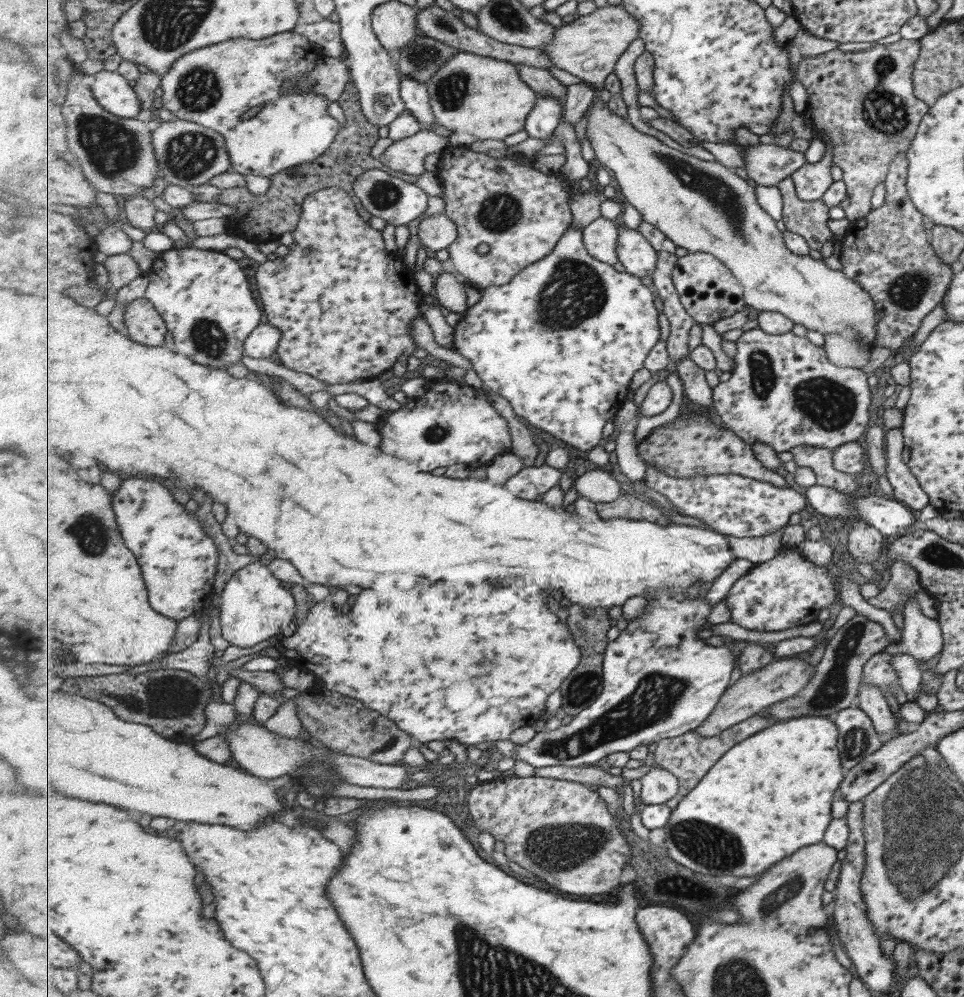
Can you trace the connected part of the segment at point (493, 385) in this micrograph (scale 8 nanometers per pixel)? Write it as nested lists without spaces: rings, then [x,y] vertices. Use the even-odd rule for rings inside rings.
[[[573,224],[565,231],[557,246],[539,263],[533,263],[524,268],[511,282],[497,287],[487,287],[483,291],[482,300],[472,307],[468,307],[468,310],[462,314],[460,321],[454,326],[454,349],[470,361],[474,374],[479,377],[482,384],[481,391],[486,395],[497,394],[499,397],[504,397],[518,416],[522,416],[533,427],[542,429],[564,444],[580,451],[595,448],[603,440],[605,424],[609,420],[613,421],[628,401],[635,372],[644,368],[649,353],[662,338],[660,325],[662,312],[659,313],[657,306],[655,306],[655,289],[647,288],[641,282],[641,277],[629,274],[627,271],[617,272],[612,264],[597,260],[586,249],[584,228]]]

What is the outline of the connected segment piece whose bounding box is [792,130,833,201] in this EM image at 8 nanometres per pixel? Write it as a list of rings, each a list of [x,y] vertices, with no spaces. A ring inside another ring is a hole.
[[[813,132],[812,138],[818,138],[825,145],[823,160],[815,164],[805,164],[792,174],[796,184],[796,191],[801,200],[820,200],[827,187],[833,182],[829,175],[829,167],[832,166],[832,146],[826,134]]]

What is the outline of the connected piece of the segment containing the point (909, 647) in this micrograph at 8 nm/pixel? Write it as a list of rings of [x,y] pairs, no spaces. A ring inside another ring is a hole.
[[[915,592],[904,602],[901,641],[889,644],[883,650],[888,654],[910,654],[917,661],[933,658],[942,649],[942,634],[936,619],[925,617],[914,599]]]

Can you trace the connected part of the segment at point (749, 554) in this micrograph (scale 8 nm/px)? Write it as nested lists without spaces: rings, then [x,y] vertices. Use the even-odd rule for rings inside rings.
[[[782,533],[765,535],[764,537],[737,538],[729,534],[724,534],[729,540],[731,550],[737,558],[745,558],[756,565],[773,560],[783,548]]]

